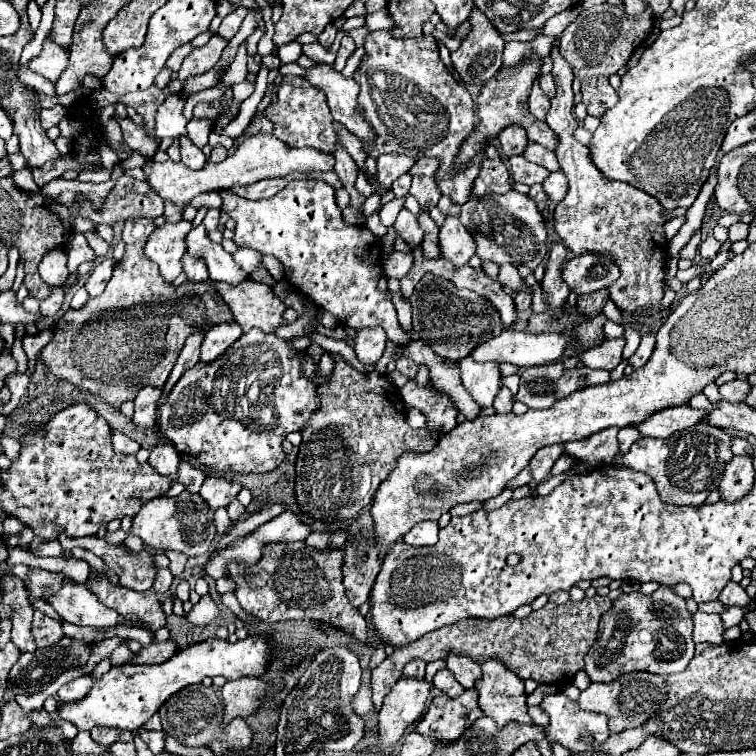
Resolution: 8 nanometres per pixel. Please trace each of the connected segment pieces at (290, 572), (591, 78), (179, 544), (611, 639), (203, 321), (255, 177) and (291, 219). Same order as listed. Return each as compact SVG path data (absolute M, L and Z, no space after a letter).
M273 542L261 552L261 562L253 566L231 562L227 572L235 582L235 596L241 606L263 622L309 618L341 628L359 642L369 642L365 618L355 606L349 606L345 598L341 566L343 550L317 550L305 542Z
M605 2L583 10L579 18L563 32L563 50L559 52L567 62L571 62L575 76L581 78L581 96L589 116L601 118L607 108L615 106L617 94L607 78L627 64L633 50L639 48L645 36L651 32L653 20L653 10L649 6L637 16L627 16L623 4L613 6Z
M183 492L175 498L169 496L161 496L161 498L153 498L149 500L141 512L133 518L133 528L131 532L115 531L109 533L106 541L110 544L120 544L129 536L135 534L143 540L143 544L149 550L175 550L175 552L183 552L185 556L199 556L205 554L211 546L211 542L217 536L215 530L215 520L213 520L213 510L209 510L209 506L205 506L203 498L199 494L193 492Z
M659 586L653 594L643 594L643 592L621 594L613 602L611 610L601 616L597 640L591 646L591 650L585 654L585 672L591 678L591 682L613 682L621 674L637 672L637 670L661 674L661 676L683 672L695 652L691 632L693 632L693 620L691 614L687 612L687 604L683 598L679 598L673 592L671 586Z
M127 218L123 226L123 242L127 244L125 256L117 266L113 268L113 276L105 288L105 292L97 298L91 298L85 302L79 310L67 310L51 338L51 342L41 350L39 358L43 364L59 378L69 380L71 384L89 390L91 394L101 396L105 402L109 402L113 408L119 408L127 400L135 400L137 392L143 386L165 386L175 360L183 348L183 342L193 332L205 332L215 324L221 322L233 322L233 314L229 306L223 302L223 298L215 290L215 282L183 282L181 286L171 286L169 282L163 282L159 276L157 264L151 262L143 248L149 240L149 234L157 226L149 218Z
M253 134L247 140L241 142L241 148L233 156L229 156L221 164L207 164L203 170L189 170L185 166L175 164L171 160L159 164L159 162L147 162L143 166L143 172L149 176L149 186L163 198L163 200L175 200L175 204L187 204L191 198L209 192L209 190L223 190L233 186L249 186L265 178L275 176L287 176L293 172L321 172L321 170L333 170L333 156L313 150L313 148L287 148L285 142L281 142L275 136L269 134Z
M293 180L287 188L267 200L247 200L237 194L223 190L223 212L227 212L235 222L235 244L243 248L253 248L257 252L275 256L285 266L285 280L305 296L313 296L313 304L331 312L341 324L349 324L355 330L381 326L387 332L387 338L397 346L409 344L411 336L401 330L393 300L389 292L379 292L377 282L383 276L381 268L381 240L367 226L349 226L341 218L341 210L335 204L335 190L321 180Z

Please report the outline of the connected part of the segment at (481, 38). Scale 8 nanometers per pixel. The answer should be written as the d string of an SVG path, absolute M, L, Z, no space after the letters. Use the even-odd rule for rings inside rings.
M473 8L469 22L473 24L469 36L463 40L461 48L451 54L451 64L455 74L465 84L485 84L503 66L503 38L495 26Z

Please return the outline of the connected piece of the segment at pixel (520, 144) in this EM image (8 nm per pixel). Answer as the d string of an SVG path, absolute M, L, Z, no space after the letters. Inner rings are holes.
M507 126L501 134L499 134L499 144L503 154L515 156L515 154L523 154L527 142L525 142L525 130L521 126Z

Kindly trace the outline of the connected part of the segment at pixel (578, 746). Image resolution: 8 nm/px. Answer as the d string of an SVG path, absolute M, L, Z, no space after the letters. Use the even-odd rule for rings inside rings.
M557 692L551 696L545 696L541 702L541 710L545 710L551 718L545 734L547 740L555 740L561 746L565 746L567 750L571 750L573 754L581 754L581 752L593 752L597 750L607 738L609 738L609 724L605 718L605 714L593 714L593 712L585 712L579 708L577 702L571 702L565 694Z

